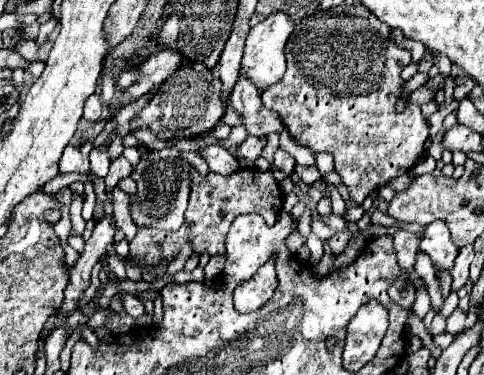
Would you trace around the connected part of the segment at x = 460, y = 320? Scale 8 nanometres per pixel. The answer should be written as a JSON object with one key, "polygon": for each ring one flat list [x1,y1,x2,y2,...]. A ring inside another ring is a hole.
{"polygon":[[456,310,456,312,446,320,446,332,450,332,450,334,456,334,456,332,464,330,464,326,466,326,466,314,460,312,460,310]]}

